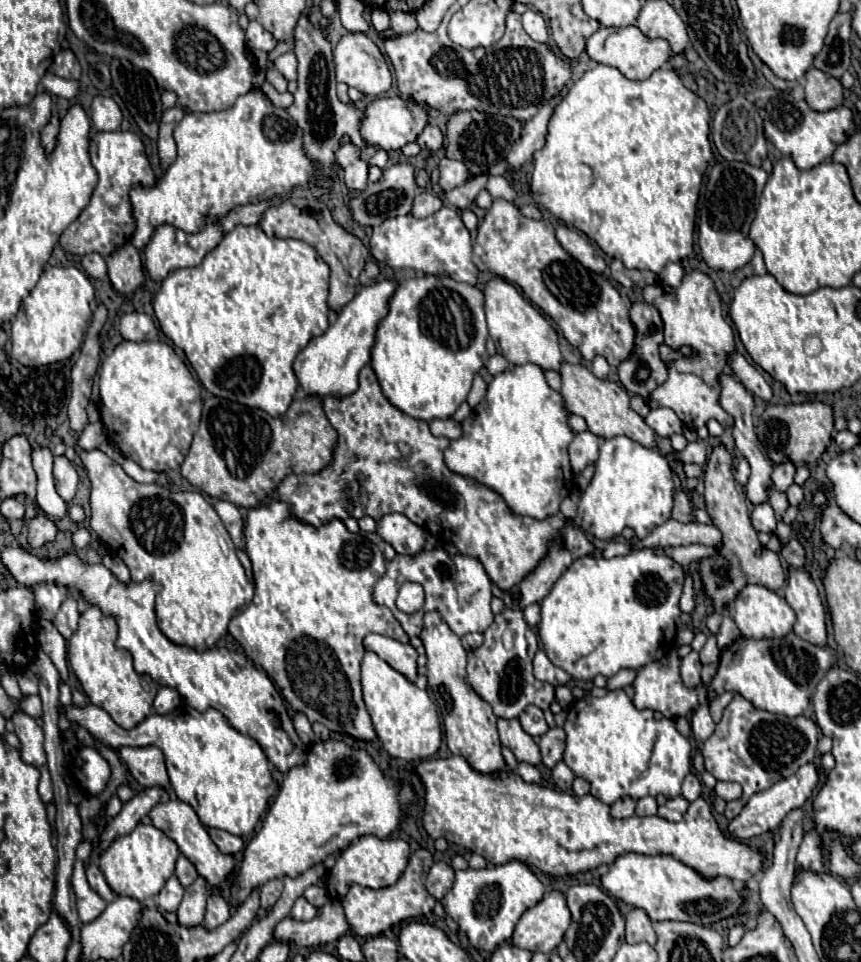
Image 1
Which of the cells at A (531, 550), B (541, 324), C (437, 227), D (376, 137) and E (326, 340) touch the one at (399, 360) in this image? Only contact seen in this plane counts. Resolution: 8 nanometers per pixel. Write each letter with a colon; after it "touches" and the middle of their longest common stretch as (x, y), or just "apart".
A: touches (390, 402)
B: touches (484, 314)
C: touches (447, 275)
D: apart
E: touches (381, 320)

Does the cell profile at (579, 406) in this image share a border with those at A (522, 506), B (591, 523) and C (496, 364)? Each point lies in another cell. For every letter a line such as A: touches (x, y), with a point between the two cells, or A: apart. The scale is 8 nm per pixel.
A: touches (564, 402)
B: touches (632, 440)
C: apart

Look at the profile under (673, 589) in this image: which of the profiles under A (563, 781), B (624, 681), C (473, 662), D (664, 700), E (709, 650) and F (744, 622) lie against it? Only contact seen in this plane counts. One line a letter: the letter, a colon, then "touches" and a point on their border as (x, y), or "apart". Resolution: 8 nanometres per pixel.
A: apart
B: touches (620, 669)
C: touches (538, 639)
D: touches (657, 659)
E: apart
F: apart

